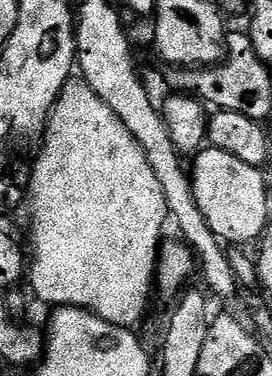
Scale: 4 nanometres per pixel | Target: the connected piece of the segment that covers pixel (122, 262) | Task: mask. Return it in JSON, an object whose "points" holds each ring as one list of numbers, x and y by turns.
{"points":[[71,81,71,82,69,82,69,83,67,83,67,84,66,84,66,86,65,86,65,87,63,87,63,88,62,88,62,94,61,94,61,95,59,95,59,96,58,96,58,101,57,101,57,103,55,103,55,104,54,104,54,109,53,109,53,111,51,111,51,112,50,112,50,114,49,114,49,116,48,116,48,122,47,122,47,125,46,125,46,129,45,129,45,132,44,132,44,138,43,138,43,139,42,139,42,140,41,140,41,143,42,143,42,152,40,152,40,153,39,153,39,155,38,155,38,160,36,160,36,161,35,161,35,163,34,163,34,176,32,176,32,177,31,177,31,179,28,179,28,207,29,207,29,203,30,203,30,243,31,243,31,245,32,245,32,246,34,246,34,260,32,260,32,258,31,258,31,259,30,259,30,260,29,260,29,263,28,263,28,283,31,283,31,285,32,285,32,286,34,286,34,291,35,291,35,293,36,293,36,294,38,294,38,295,39,295,39,297,40,297,40,298,42,298,42,299,43,299,43,301,44,301,44,302,46,302,46,303,54,303,54,304,53,304,53,306,54,306,54,307,55,307,55,308,59,308,59,307,83,307,83,309,85,309,85,310,86,310,86,311,91,311,91,313,92,313,92,314,94,314,94,315,98,315,98,316,99,316,99,317,101,317,101,319,103,319,103,320,104,320,104,321,108,321,108,322,109,322,109,323,111,323,111,324,112,324,112,325,116,325,116,326,117,326,117,327,129,327,129,328,131,328,131,329,134,329,134,328,137,328,137,326,136,326,136,325,137,325,137,323,138,323,138,322,140,322,140,321,141,321,141,319,142,319,142,314,144,314,144,313,145,313,145,311,146,311,146,305,147,305,147,304,148,304,148,303,149,303,149,301,150,301,150,287,151,287,151,291,152,291,152,286,153,286,153,285,154,285,154,284,155,284,155,281,156,281,156,268,157,268,157,265,158,265,158,252,159,252,159,250,160,250,160,244,161,244,161,243,162,243,162,242,163,242,163,239,164,239,164,234,163,234,163,235,162,235,162,226,164,226,164,225,165,225,165,223,168,223,168,212,167,212,167,209,166,209,166,198,165,198,165,197,164,197,164,189,160,189,160,181,156,181,156,173,152,173,152,165,148,165,148,157,144,157,144,149,140,149,140,145,139,145,139,144,138,144,138,142,137,142,137,141,136,141,136,137,132,137,132,133,128,133,128,125,124,125,124,121,120,121,120,117,116,117,116,113,112,113,112,109,108,109,108,105,104,105,104,101,100,101,100,97,99,97,99,96,98,96,98,95,97,95,97,94,96,94,96,93,92,93,92,89,91,89,91,88,90,88,90,86,89,86,89,85,88,85,88,84,86,84,86,83,83,83,83,82,81,82,81,81]]}

